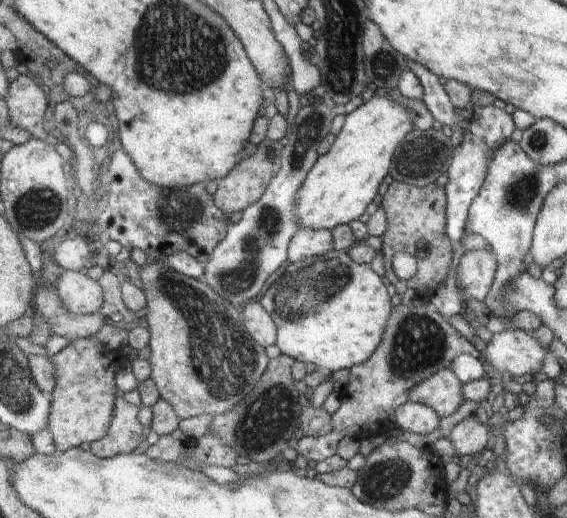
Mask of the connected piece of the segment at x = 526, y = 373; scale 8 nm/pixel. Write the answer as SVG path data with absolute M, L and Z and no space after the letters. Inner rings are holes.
M507 329L497 333L486 348L487 361L500 371L505 382L510 377L537 378L543 371L546 356L550 354L549 346L544 346L532 336L521 329Z

